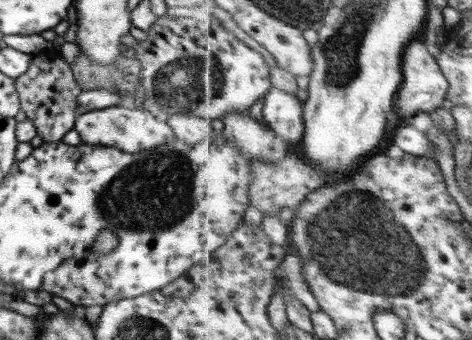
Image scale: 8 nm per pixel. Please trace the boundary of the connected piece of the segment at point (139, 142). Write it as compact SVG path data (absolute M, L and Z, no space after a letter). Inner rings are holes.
M120 105L88 111L77 116L73 129L79 132L82 142L86 144L116 147L127 153L150 150L172 142L176 137L172 127L167 122L157 120L150 111L128 109Z

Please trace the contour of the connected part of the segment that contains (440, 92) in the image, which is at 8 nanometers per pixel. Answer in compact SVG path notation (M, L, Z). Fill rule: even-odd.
M424 33L419 34L410 45L405 54L405 82L401 88L400 98L397 99L398 115L410 119L418 112L433 113L439 109L447 99L452 84L439 63L439 58L433 54L426 44Z

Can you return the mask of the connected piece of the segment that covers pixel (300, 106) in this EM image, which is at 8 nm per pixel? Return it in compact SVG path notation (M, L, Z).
M273 88L264 99L265 122L297 149L307 133L305 103L296 92Z

